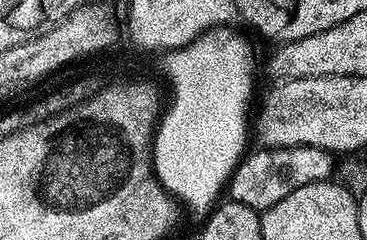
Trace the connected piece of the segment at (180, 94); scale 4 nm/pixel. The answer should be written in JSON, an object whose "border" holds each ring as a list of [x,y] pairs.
{"border":[[[232,28],[212,29],[186,47],[169,49],[161,57],[173,98],[153,135],[153,172],[173,199],[183,207],[188,206],[199,218],[207,217],[219,201],[220,192],[222,194],[227,187],[229,178],[245,155],[246,138],[250,136],[250,102],[254,92],[256,60],[249,40],[236,32],[239,31]]]}

